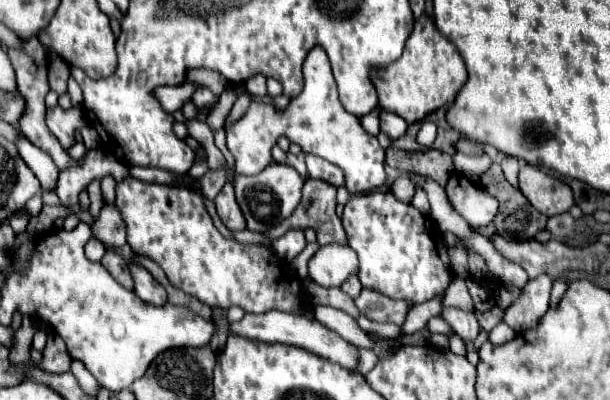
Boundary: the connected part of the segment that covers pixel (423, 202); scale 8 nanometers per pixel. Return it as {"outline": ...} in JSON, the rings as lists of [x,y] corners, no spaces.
{"outline":[[[415,186],[416,192],[411,201],[411,204],[418,209],[422,214],[428,215],[430,212],[430,203],[425,191],[419,187]]]}

